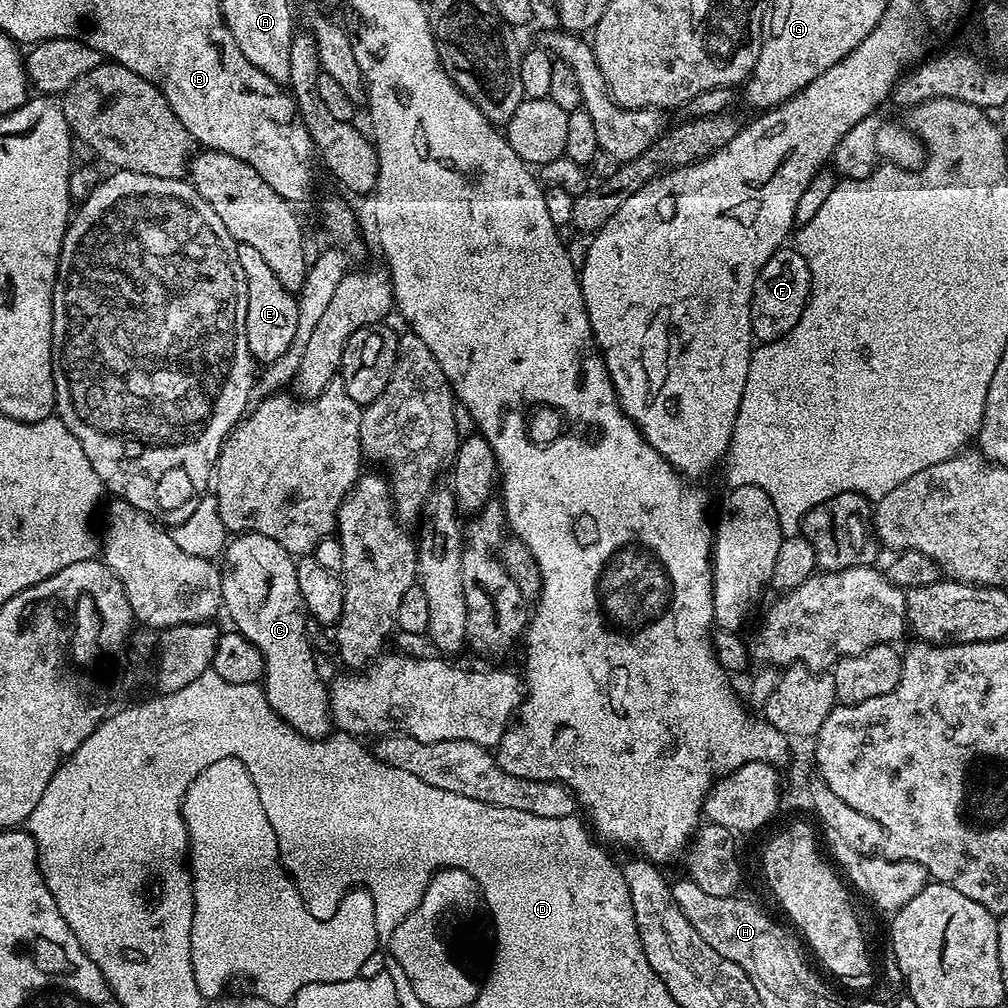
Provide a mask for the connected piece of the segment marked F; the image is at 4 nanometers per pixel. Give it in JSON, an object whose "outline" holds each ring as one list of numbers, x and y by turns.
{"outline":[[785,246,776,251,762,266,758,282,752,295,752,335,757,341,767,342,782,338,802,318,802,310,808,305,808,296,812,293,812,275,806,258,795,247]]}

